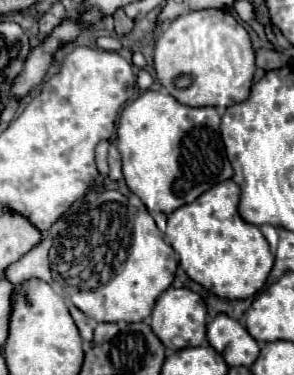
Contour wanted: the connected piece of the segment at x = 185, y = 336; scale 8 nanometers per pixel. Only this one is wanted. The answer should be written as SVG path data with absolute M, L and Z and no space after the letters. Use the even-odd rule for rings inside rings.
M171 286L155 302L151 314L151 328L167 348L181 350L190 346L201 346L205 342L205 318L207 318L207 308L199 294L187 288Z

